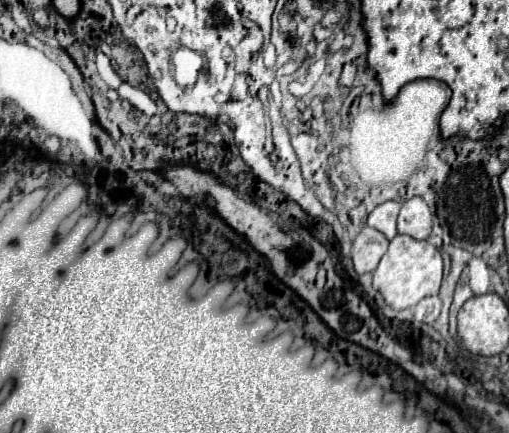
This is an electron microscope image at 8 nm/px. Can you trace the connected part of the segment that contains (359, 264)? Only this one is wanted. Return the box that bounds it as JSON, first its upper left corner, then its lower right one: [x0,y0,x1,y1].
[353,227,389,275]

